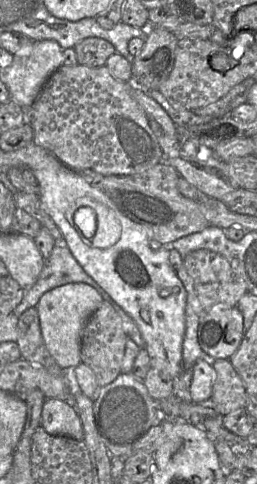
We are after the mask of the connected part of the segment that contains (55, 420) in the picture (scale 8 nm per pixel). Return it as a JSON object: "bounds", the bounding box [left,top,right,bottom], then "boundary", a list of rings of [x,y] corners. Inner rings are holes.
{"bounds":[41,399,84,440],"boundary":[[[46,399],[42,408],[41,427],[54,436],[84,440],[80,417],[72,405],[57,399]]]}

